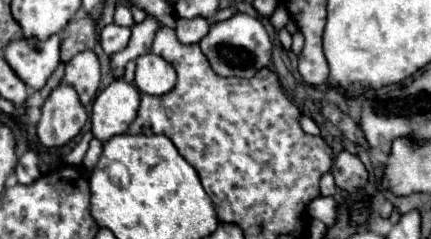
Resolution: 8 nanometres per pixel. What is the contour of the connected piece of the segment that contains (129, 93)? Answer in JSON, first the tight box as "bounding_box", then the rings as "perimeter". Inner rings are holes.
{"bounding_box":[92,80,140,142],"perimeter":[[[114,80],[104,88],[92,106],[92,134],[106,142],[112,136],[124,134],[130,122],[136,118],[140,106],[140,92],[136,86]]]}

